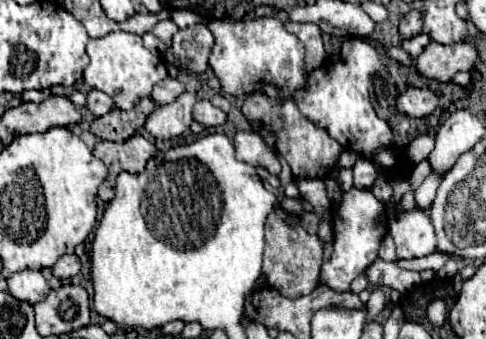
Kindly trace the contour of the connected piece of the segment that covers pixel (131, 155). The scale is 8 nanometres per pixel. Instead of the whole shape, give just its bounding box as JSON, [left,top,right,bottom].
[94,135,158,201]

